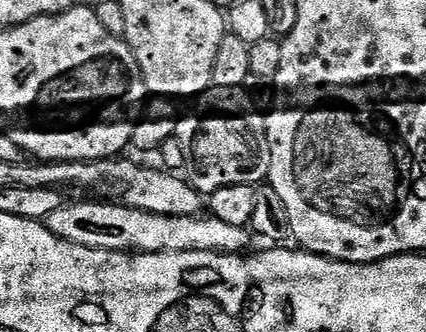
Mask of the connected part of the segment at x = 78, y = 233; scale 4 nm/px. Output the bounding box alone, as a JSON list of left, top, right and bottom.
[47,203,251,252]

